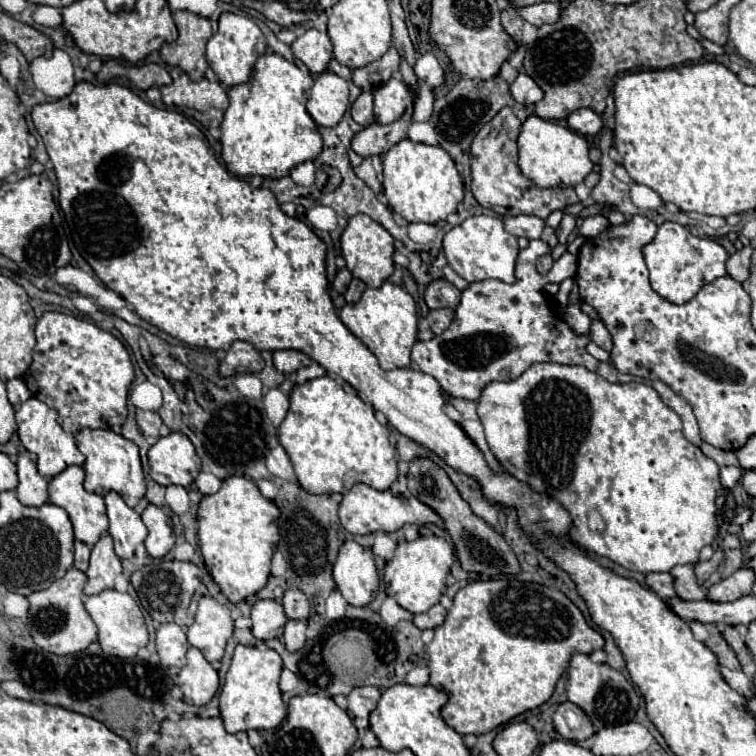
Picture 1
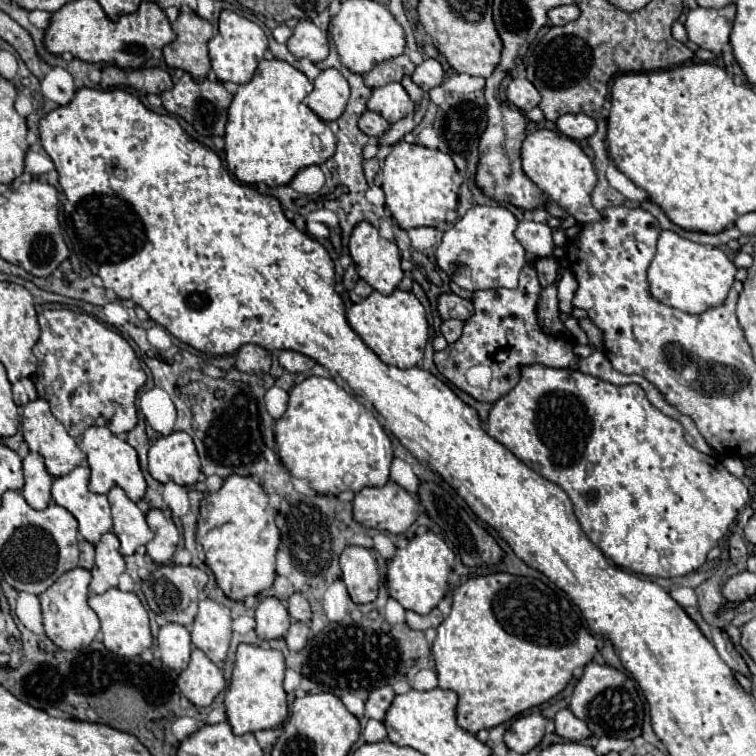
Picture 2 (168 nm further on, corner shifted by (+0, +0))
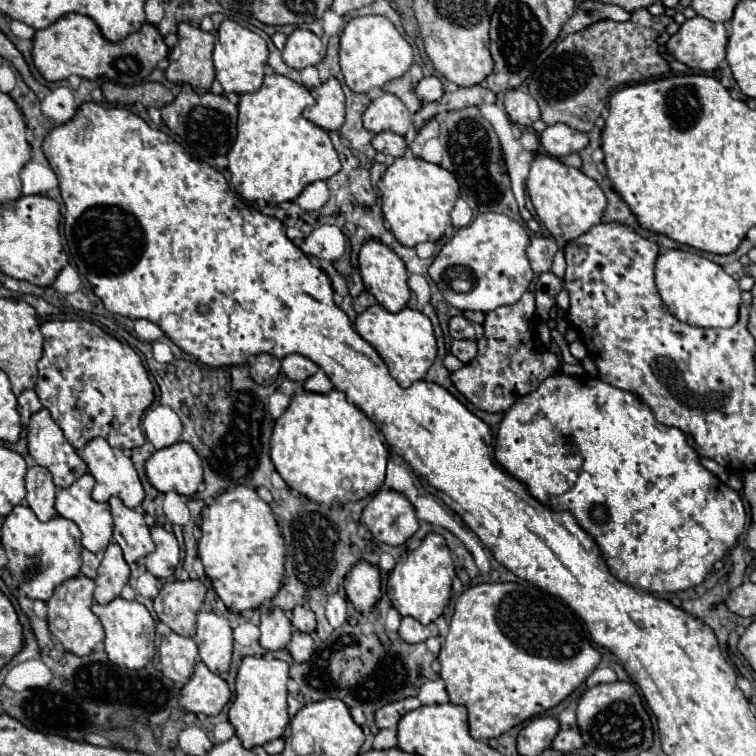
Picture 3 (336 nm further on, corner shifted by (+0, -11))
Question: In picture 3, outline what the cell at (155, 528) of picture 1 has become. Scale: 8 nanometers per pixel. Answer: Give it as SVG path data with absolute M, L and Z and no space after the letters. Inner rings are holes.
M155 524L151 526L151 538L155 542L155 552L151 552L145 558L145 566L147 570L161 578L161 580L169 580L175 572L175 566L179 564L179 544L173 532L165 530L163 526Z

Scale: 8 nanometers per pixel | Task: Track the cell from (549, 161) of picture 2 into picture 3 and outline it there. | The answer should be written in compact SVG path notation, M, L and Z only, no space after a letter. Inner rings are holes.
M541 152L533 156L531 170L527 176L527 192L537 210L537 216L541 218L541 222L547 226L547 230L553 234L553 238L561 248L569 240L575 240L575 236L581 236L591 226L599 224L607 204L603 190L593 178L585 176L579 168L565 166L557 158Z

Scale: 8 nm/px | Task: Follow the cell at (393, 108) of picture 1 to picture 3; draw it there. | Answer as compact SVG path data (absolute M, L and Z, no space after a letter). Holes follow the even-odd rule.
M383 94L363 112L363 126L373 134L391 130L399 136L405 136L405 132L411 128L409 110L395 94Z

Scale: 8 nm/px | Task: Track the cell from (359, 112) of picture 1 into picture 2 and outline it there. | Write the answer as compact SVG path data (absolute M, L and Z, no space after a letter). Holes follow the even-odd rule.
M365 111L359 119L359 129L369 137L381 137L389 127L391 127L391 123L387 123L381 115L377 115L373 111Z

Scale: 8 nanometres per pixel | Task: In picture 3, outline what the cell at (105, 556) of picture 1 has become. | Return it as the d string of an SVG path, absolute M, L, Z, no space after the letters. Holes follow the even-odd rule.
M111 542L103 552L101 566L97 570L95 600L99 604L109 604L113 598L121 594L127 580L129 580L129 566L123 560L119 544Z

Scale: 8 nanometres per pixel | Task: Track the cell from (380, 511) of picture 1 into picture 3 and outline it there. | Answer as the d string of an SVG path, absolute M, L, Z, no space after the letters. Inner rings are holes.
M379 490L363 508L361 522L379 542L389 546L403 544L419 528L413 504L395 490Z

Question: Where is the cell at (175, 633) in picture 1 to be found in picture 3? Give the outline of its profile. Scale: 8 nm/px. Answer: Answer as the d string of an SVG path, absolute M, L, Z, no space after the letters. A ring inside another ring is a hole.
M169 634L161 640L159 658L163 674L173 682L185 684L191 678L191 672L197 664L197 646L193 638Z

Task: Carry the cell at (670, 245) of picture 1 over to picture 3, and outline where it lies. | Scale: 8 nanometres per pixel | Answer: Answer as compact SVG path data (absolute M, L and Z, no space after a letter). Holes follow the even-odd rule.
M682 249L667 250L665 254L659 254L655 264L655 282L665 308L677 320L689 326L729 328L737 322L741 304L741 290L737 286L737 280L733 280L719 264L702 255Z

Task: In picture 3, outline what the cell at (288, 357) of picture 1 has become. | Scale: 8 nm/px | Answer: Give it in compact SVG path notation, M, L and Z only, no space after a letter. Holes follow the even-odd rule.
M291 354L281 360L281 370L289 380L305 382L309 376L313 376L319 370L319 366L301 354Z

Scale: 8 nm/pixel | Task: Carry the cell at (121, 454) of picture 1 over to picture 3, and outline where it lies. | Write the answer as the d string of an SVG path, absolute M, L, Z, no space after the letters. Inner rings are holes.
M95 438L95 440L87 442L87 446L81 452L81 458L85 460L85 464L89 468L89 474L95 478L95 486L93 486L91 496L97 502L107 502L111 496L117 496L117 498L123 500L123 504L127 508L141 506L141 502L145 498L145 490L143 490L141 482L139 482L139 476L137 476L137 470L133 466L131 458L123 450L111 448L107 444L107 440L103 440L103 438Z

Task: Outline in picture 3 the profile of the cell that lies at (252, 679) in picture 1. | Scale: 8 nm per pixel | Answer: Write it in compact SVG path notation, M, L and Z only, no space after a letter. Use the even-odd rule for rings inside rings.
M245 656L237 672L237 694L229 708L229 722L235 726L235 734L243 748L263 746L269 740L281 738L287 726L287 680L289 666L283 660L267 660Z

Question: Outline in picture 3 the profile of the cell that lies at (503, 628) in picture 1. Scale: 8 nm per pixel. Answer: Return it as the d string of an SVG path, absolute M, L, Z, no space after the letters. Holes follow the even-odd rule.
M489 582L471 586L457 598L449 634L437 660L451 704L461 704L469 712L471 736L489 740L565 700L597 668L601 654L591 646L583 620L579 616L575 620L575 612L561 598L533 584Z

